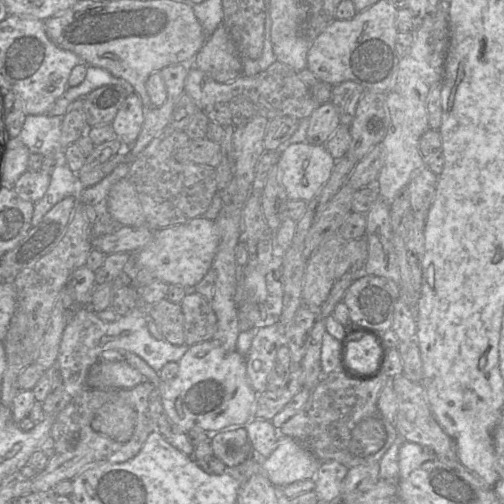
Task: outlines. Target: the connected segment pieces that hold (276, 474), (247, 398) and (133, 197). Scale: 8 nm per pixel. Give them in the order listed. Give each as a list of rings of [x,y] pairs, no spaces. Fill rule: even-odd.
[[[280,435],[276,449],[261,464],[263,474],[277,488],[313,479],[320,460],[297,440]]]
[[[217,340],[190,346],[178,362],[177,375],[167,381],[162,380],[159,373],[136,354],[125,350],[119,352],[147,381],[159,389],[167,415],[185,433],[192,429],[219,432],[229,427],[244,427],[254,418],[258,394],[248,383],[246,356],[237,351],[227,351]]]
[[[127,177],[111,187],[107,207],[111,217],[123,226],[138,227],[146,224],[137,192]]]

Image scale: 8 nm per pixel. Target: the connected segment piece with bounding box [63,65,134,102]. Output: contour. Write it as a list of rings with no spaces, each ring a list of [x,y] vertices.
[[[87,65],[86,77],[83,82],[78,86],[69,87],[63,96],[70,102],[73,102],[104,85],[119,85],[123,87],[128,94],[134,92],[131,84],[125,79],[114,76],[103,68]]]

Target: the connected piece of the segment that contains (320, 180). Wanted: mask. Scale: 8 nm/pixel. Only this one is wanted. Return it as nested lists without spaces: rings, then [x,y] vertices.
[[[305,141],[284,146],[279,151],[277,165],[287,198],[312,200],[329,180],[335,163],[325,145]]]

